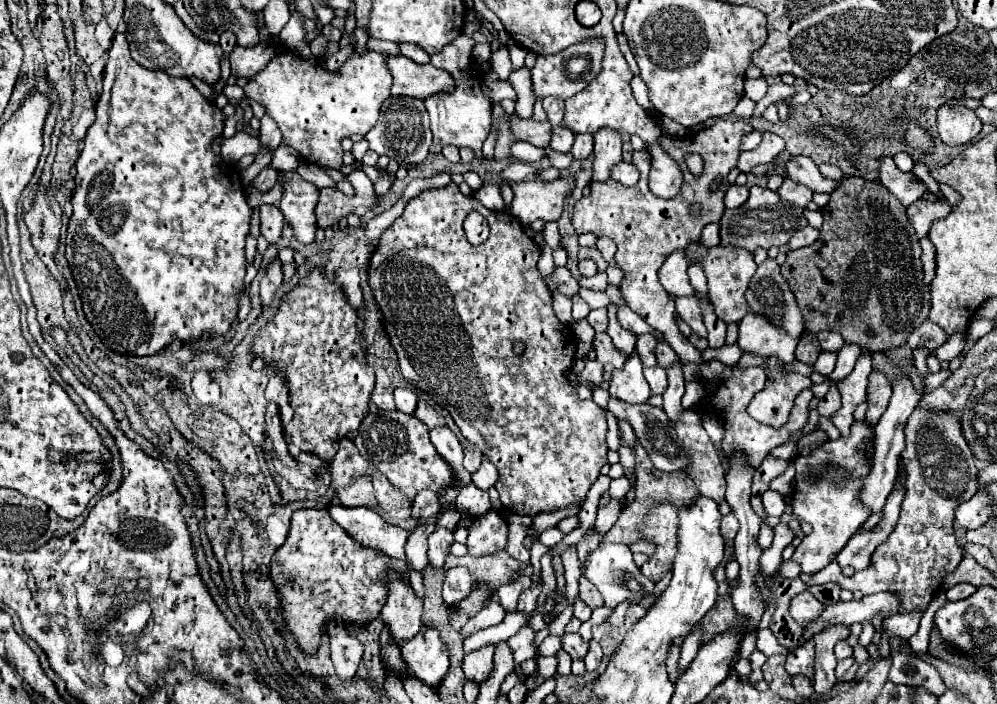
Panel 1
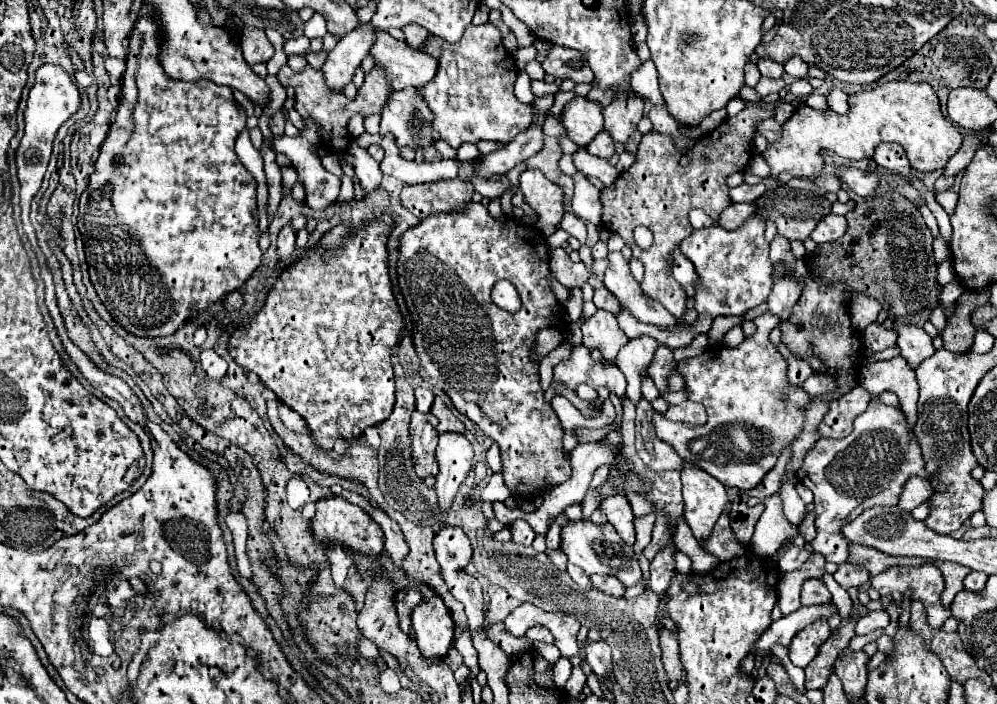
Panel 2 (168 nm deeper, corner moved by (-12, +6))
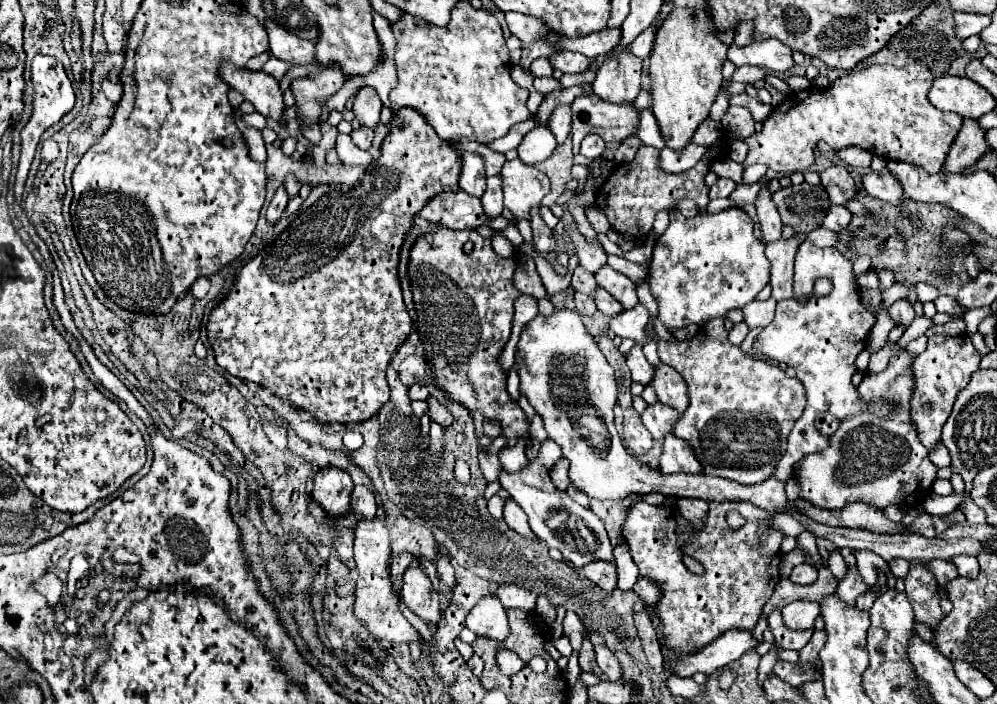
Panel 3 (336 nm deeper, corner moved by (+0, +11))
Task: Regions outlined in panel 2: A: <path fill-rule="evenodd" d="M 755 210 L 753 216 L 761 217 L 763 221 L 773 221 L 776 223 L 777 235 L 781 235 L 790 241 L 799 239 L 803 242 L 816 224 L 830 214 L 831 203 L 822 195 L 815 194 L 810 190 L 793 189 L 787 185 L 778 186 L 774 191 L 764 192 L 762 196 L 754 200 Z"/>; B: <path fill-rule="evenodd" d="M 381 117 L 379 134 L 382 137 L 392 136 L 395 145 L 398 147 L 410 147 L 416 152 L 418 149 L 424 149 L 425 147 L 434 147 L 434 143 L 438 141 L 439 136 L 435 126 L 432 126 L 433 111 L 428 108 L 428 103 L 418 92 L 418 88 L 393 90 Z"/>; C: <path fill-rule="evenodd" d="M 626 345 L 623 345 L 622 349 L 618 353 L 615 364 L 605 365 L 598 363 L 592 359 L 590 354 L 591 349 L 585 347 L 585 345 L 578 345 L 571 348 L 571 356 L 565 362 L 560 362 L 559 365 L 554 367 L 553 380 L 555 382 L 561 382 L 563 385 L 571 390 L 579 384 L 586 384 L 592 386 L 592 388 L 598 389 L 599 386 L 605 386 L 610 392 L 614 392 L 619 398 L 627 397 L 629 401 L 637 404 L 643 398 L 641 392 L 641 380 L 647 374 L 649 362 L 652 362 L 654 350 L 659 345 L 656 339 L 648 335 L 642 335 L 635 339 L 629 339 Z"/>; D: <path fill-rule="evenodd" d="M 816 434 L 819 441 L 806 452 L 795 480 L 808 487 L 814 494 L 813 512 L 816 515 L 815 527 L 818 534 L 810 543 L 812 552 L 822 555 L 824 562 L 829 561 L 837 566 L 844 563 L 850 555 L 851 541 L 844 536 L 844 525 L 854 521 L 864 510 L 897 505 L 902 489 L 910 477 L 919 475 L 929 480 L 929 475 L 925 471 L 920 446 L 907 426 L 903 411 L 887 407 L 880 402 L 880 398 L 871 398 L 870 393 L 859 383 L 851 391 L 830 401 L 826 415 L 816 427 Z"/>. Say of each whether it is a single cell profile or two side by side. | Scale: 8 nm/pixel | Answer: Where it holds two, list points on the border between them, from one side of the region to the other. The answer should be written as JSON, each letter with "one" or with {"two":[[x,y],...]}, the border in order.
{"A":"one","B":"one","C":{"two":[[615,363],[625,377],[625,396]]},"D":{"two":[[871,398],[864,410],[853,420],[852,429],[845,436],[819,438]]}}

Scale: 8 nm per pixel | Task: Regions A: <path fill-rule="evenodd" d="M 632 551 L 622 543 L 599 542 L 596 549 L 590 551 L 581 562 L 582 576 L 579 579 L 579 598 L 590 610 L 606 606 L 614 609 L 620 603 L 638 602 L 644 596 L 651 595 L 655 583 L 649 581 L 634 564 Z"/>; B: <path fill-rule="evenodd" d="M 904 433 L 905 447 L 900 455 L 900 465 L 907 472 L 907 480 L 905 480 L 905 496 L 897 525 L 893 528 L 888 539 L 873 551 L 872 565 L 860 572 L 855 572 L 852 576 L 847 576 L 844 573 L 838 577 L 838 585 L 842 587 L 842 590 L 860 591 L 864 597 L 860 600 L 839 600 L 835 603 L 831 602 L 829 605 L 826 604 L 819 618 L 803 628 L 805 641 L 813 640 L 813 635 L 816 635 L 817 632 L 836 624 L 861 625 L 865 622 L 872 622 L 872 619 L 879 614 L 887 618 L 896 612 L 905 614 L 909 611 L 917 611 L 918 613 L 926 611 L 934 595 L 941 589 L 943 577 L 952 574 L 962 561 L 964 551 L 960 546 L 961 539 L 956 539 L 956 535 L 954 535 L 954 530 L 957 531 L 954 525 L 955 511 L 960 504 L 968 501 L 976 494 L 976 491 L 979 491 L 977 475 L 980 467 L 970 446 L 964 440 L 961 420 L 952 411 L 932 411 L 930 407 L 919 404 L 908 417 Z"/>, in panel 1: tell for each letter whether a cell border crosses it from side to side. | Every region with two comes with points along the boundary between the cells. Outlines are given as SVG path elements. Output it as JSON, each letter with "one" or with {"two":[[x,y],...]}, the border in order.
{"A":{"two":[[582,576],[587,578],[596,587],[604,605]]},"B":{"two":[[864,596],[880,591],[892,591],[899,599],[897,611]]}}

